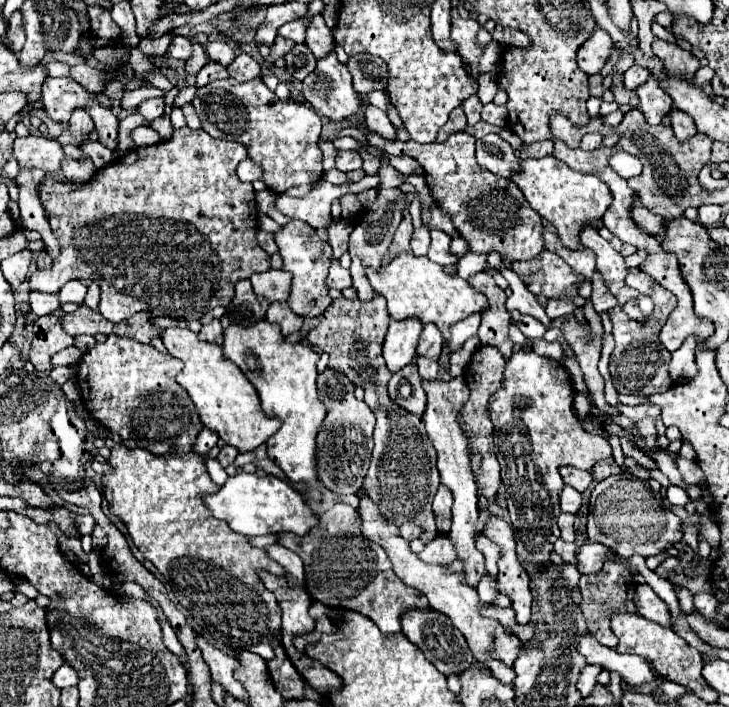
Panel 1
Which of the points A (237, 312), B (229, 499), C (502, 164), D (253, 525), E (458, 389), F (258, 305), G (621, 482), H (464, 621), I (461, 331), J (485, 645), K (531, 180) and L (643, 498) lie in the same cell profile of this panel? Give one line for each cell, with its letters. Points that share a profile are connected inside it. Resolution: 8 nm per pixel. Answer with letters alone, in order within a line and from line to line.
A F
B D
C
E
G L
H J
I
K

